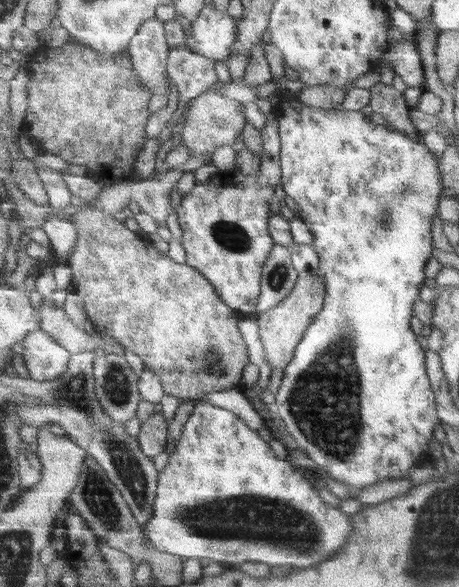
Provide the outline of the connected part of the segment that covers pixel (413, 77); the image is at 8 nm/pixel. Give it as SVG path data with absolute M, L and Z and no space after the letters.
M407 36L398 44L390 44L392 69L400 75L407 87L425 90L424 68L417 47L417 36Z

